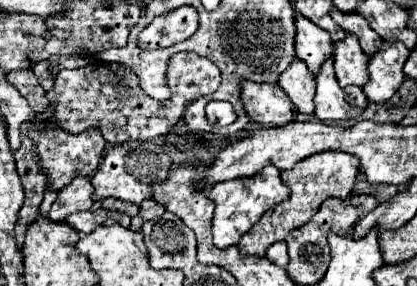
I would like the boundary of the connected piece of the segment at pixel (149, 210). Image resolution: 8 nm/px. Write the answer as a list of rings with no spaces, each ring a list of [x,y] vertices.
[[[148,199],[140,205],[140,213],[136,217],[132,217],[132,225],[130,229],[134,231],[140,231],[140,227],[148,221],[148,219],[154,219],[154,217],[160,217],[164,213],[164,207],[158,205],[154,199]]]

